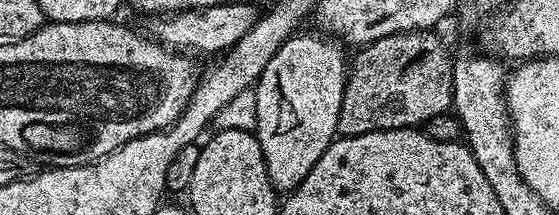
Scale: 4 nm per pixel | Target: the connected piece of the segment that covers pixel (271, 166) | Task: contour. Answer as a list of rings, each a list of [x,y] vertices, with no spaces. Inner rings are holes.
[[[325,34],[317,36],[290,36],[279,50],[267,62],[263,74],[256,82],[257,101],[255,106],[259,109],[257,131],[255,133],[259,146],[263,150],[263,158],[267,166],[267,174],[271,178],[273,187],[278,193],[288,194],[294,192],[311,174],[311,166],[323,158],[327,146],[333,143],[338,135],[337,123],[339,122],[339,106],[343,106],[345,81],[349,74],[349,60],[346,49],[336,39]]]

